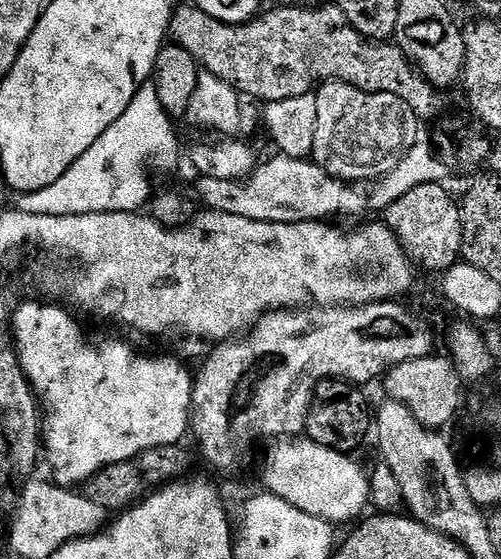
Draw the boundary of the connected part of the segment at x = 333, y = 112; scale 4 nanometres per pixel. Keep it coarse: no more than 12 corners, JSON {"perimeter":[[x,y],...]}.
{"perimeter":[[329,80],[310,158],[343,182],[389,174],[421,137],[393,94]]}

